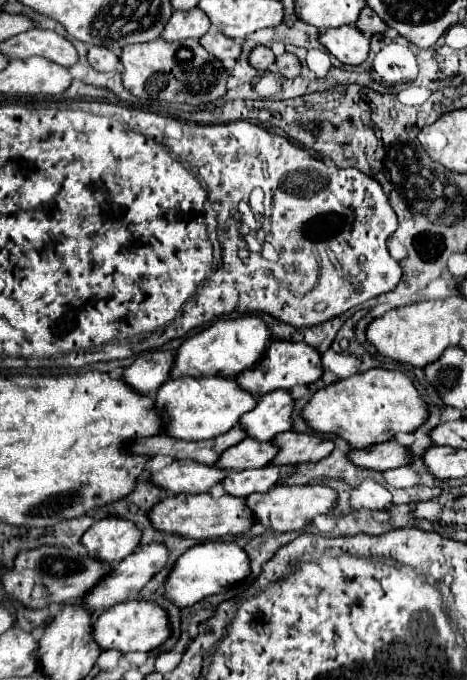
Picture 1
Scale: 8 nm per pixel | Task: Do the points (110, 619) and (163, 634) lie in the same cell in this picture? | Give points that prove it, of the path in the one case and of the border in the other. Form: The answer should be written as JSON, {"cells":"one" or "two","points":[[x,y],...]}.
{"cells":"one","points":[[129,630]]}

